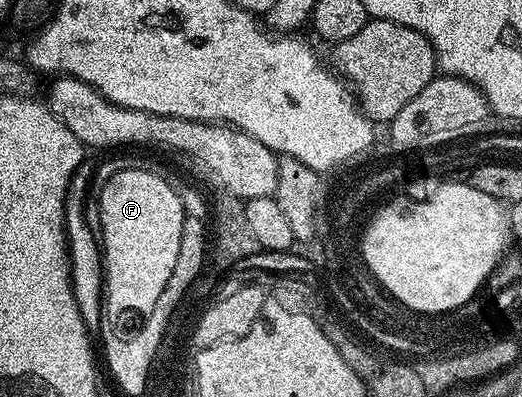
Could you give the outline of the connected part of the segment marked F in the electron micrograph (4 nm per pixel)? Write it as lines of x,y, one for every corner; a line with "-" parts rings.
130,169
112,175
96,193
96,198
102,228
100,246
104,258
104,302
109,306
114,329
118,329
118,333
130,333
130,329
134,329
134,325
150,313
150,305
155,305
171,278
187,215
180,203
180,195
176,195
163,178
147,169

